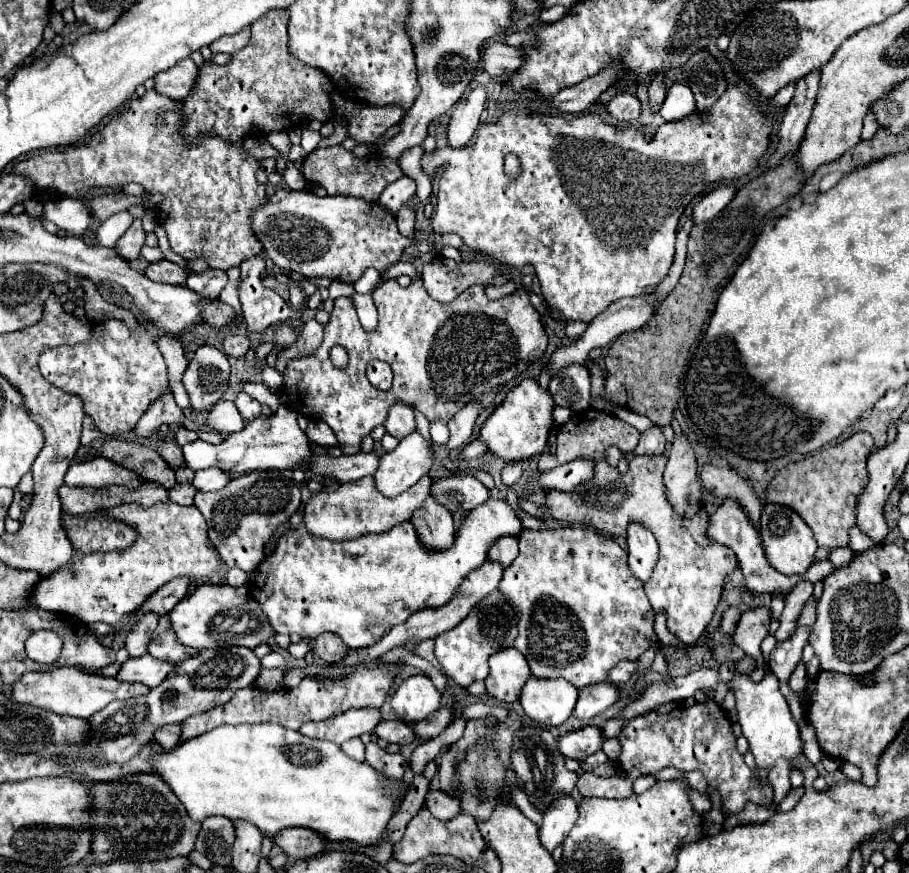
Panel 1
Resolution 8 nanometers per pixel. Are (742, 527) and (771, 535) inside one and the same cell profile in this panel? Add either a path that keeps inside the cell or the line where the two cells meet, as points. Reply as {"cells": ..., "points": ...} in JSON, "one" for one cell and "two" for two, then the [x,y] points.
{"cells":"two","points":[[758,529],[766,560],[768,560],[769,565],[774,570],[786,576],[805,574]]}

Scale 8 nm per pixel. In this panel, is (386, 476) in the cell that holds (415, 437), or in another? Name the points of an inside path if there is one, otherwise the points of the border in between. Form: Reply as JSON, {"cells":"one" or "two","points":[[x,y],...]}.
{"cells":"one","points":[[392,477]]}

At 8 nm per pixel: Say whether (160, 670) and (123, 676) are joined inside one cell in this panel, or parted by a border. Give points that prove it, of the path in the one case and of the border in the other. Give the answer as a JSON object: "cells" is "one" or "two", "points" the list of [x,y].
{"cells":"one","points":[[140,666]]}

